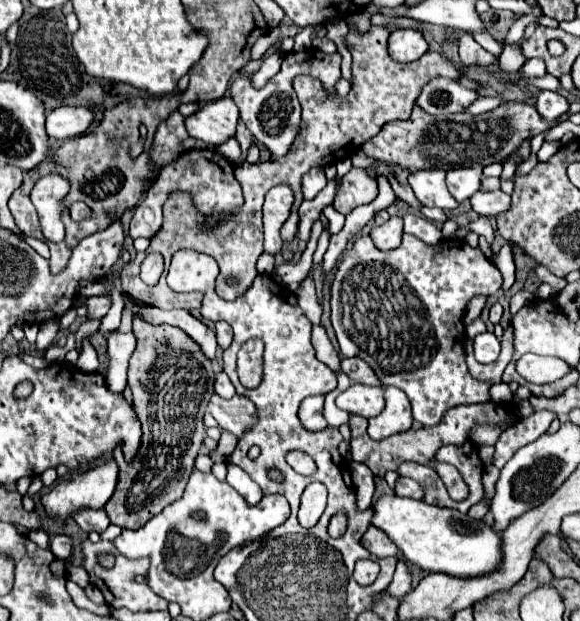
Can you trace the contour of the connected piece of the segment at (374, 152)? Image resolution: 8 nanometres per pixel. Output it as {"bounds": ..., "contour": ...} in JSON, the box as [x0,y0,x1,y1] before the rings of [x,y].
{"bounds":[361,101,557,171],"contour":[[[507,101],[497,109],[481,115],[459,113],[447,115],[443,119],[435,119],[425,111],[413,109],[407,121],[387,123],[375,139],[363,143],[361,151],[373,159],[383,163],[393,163],[399,169],[407,171],[421,171],[421,169],[441,169],[451,171],[459,167],[473,167],[473,165],[491,165],[497,161],[505,161],[515,149],[521,147],[523,141],[533,139],[535,135],[555,127],[557,121],[545,121],[533,105]]]}

